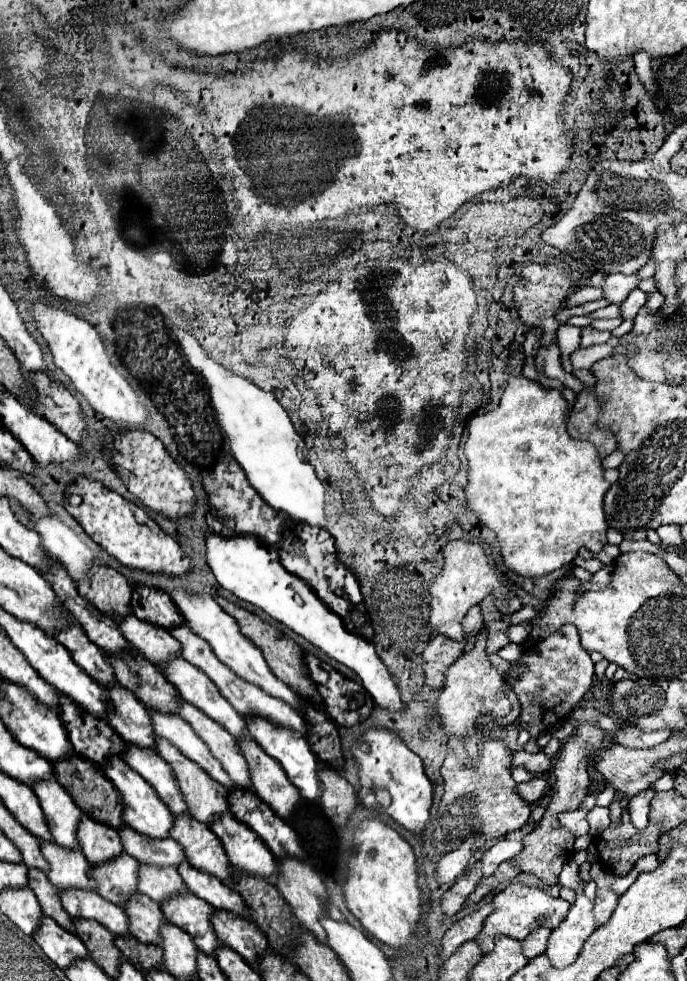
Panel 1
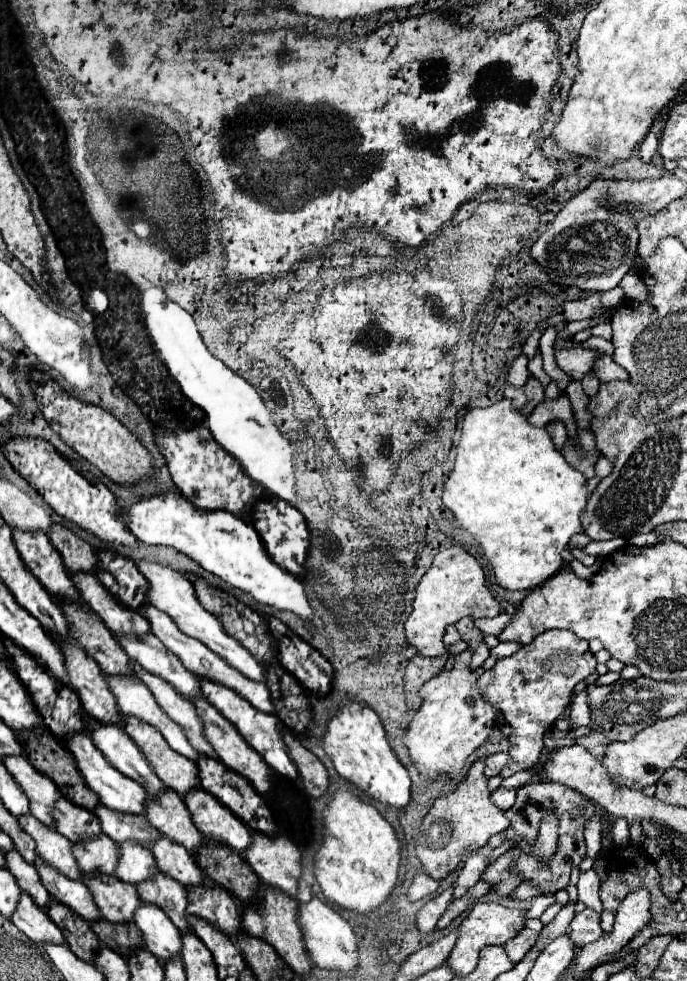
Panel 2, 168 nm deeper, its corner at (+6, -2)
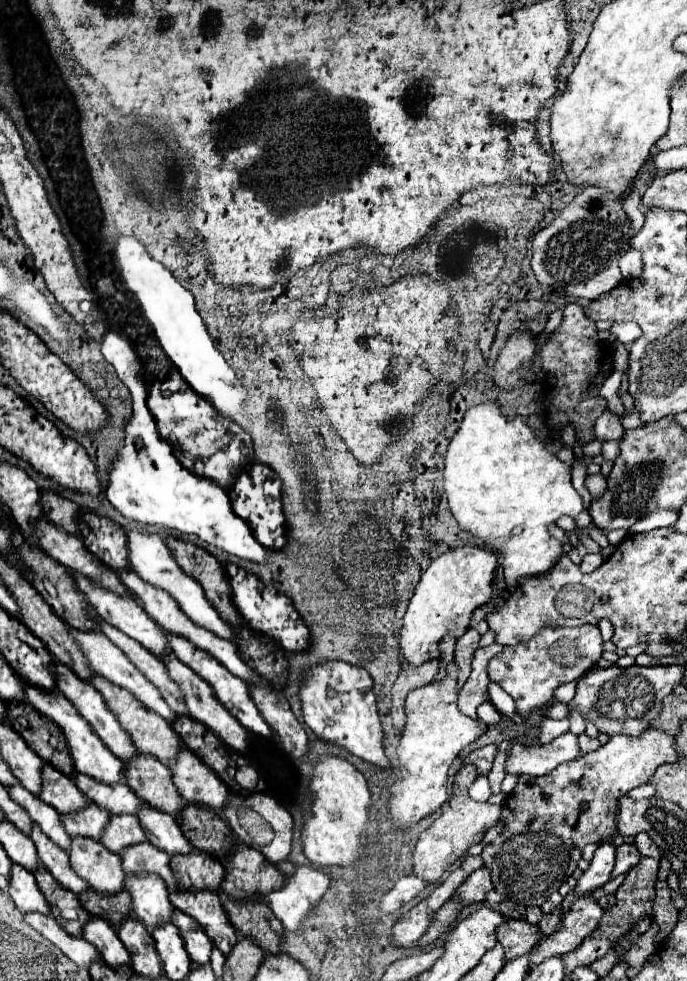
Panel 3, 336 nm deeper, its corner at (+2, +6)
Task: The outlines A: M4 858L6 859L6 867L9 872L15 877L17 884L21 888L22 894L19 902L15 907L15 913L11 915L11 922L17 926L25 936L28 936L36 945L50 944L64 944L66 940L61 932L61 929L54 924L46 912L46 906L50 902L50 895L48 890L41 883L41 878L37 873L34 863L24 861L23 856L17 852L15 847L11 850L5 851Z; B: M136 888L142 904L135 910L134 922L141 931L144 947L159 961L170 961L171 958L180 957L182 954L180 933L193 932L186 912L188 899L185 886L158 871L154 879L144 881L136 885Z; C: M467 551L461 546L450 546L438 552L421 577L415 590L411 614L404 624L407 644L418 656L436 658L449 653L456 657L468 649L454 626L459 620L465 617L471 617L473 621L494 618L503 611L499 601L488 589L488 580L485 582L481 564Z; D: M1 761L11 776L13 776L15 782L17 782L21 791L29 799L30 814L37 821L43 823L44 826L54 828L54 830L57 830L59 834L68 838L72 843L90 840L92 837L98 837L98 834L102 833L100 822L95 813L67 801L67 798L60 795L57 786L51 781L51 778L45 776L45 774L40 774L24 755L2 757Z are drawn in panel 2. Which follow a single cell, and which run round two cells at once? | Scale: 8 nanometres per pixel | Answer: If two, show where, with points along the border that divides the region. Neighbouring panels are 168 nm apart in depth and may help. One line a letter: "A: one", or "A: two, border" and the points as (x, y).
A: two, border (22, 892), (24, 891), (45, 909)
B: two, border (142, 903), (154, 904), (180, 932)
C: two, border (453, 625), (451, 624), (443, 634), (442, 641), (446, 652)
D: two, border (60, 795), (53, 804), (53, 827)

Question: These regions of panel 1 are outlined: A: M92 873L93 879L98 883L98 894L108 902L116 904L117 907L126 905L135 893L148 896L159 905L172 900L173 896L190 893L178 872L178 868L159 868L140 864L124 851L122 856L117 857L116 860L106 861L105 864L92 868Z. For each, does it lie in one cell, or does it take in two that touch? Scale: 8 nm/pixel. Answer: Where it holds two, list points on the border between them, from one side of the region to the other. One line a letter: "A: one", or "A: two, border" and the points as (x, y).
A: two, border (140, 864), (136, 883), (138, 892)

